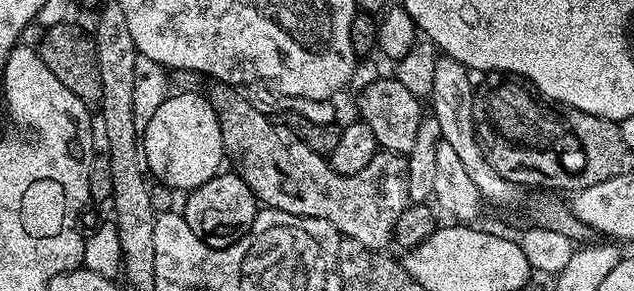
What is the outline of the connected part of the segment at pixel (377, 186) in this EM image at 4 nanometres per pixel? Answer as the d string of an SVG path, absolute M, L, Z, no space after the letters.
M227 86L216 87L215 93L210 93L209 99L215 113L219 115L219 125L221 126L221 142L223 143L223 151L226 159L233 163L234 171L238 172L240 178L247 183L249 190L253 190L255 199L260 205L276 208L285 214L293 214L294 216L308 216L309 218L325 218L325 222L333 222L333 226L338 230L340 237L348 240L356 240L361 242L361 246L366 248L374 248L376 250L386 249L386 244L392 243L395 235L395 227L397 226L397 218L401 218L401 214L407 209L409 203L409 178L407 177L407 157L398 152L384 152L382 150L376 152L373 162L369 162L369 166L365 166L365 170L357 170L357 174L346 176L345 174L337 174L337 170L333 170L330 166L328 157L317 154L313 150L309 150L309 146L305 146L305 142L301 142L301 138L297 138L289 129L280 126L272 117L261 114L261 110L253 110L251 103L242 95L234 96L232 89Z

